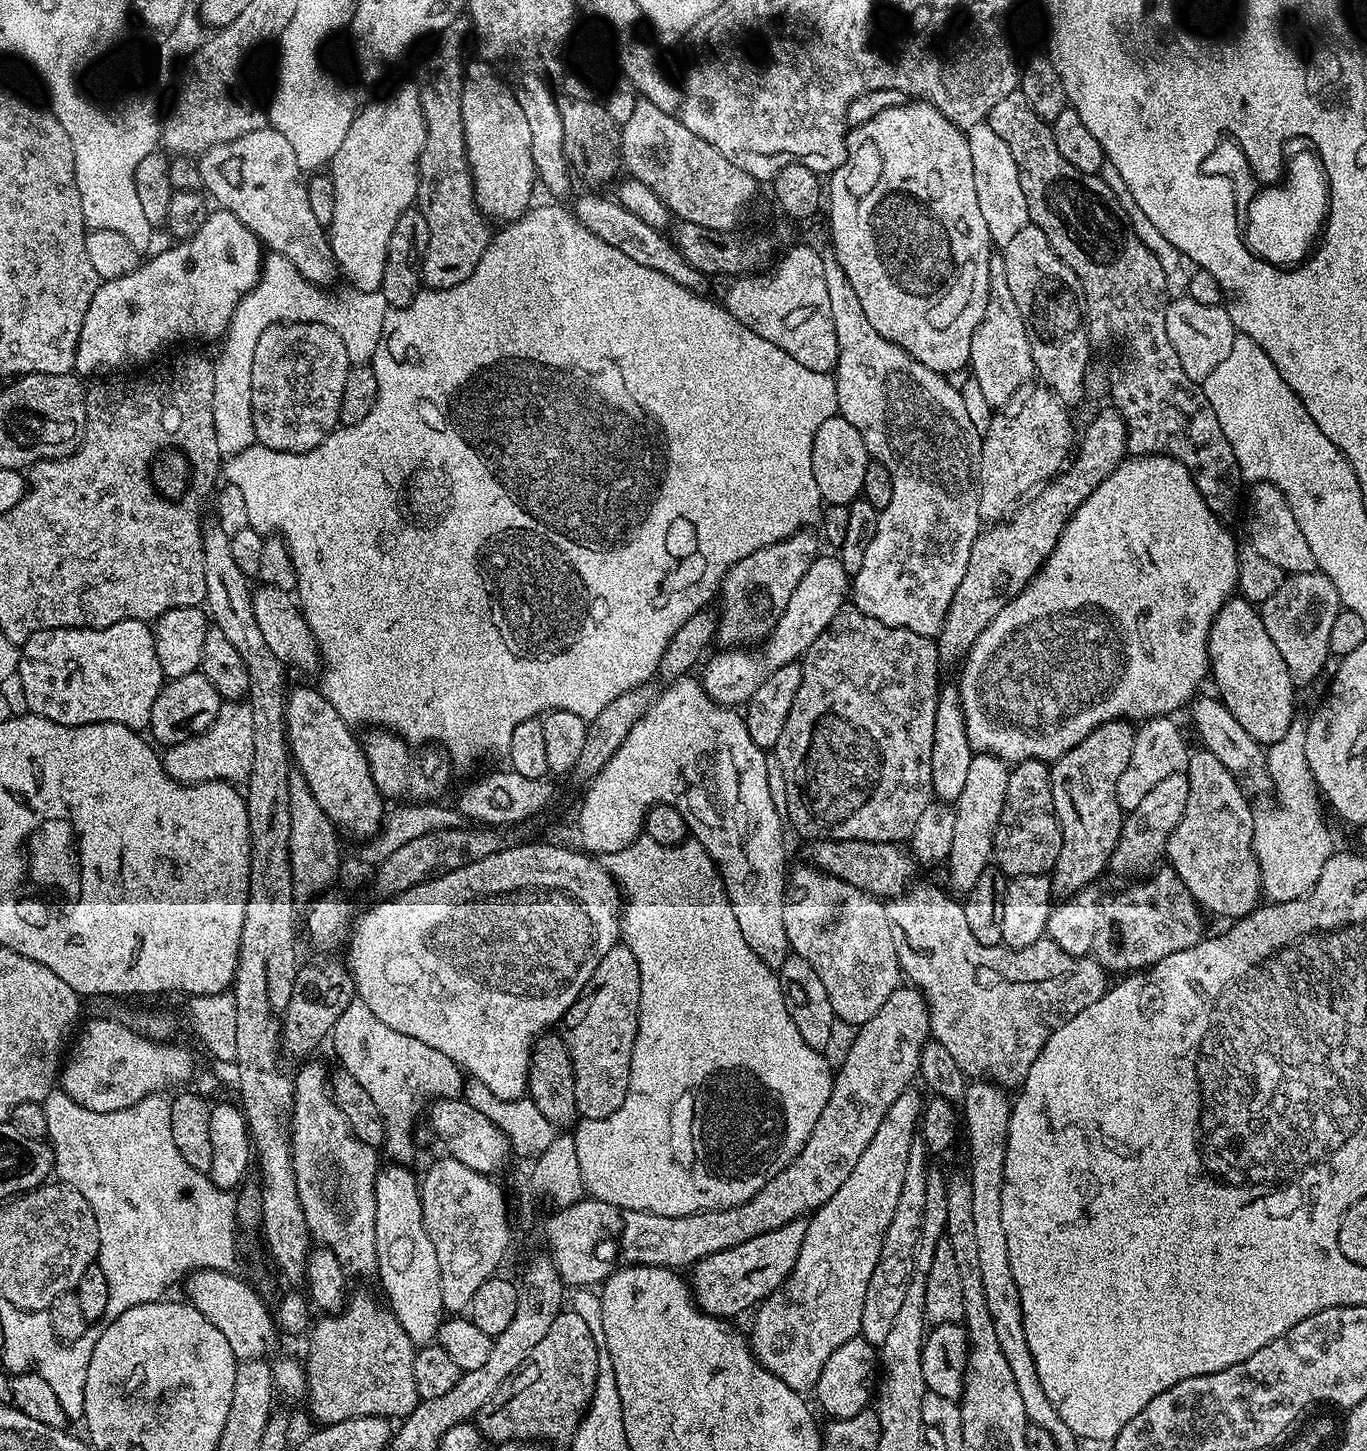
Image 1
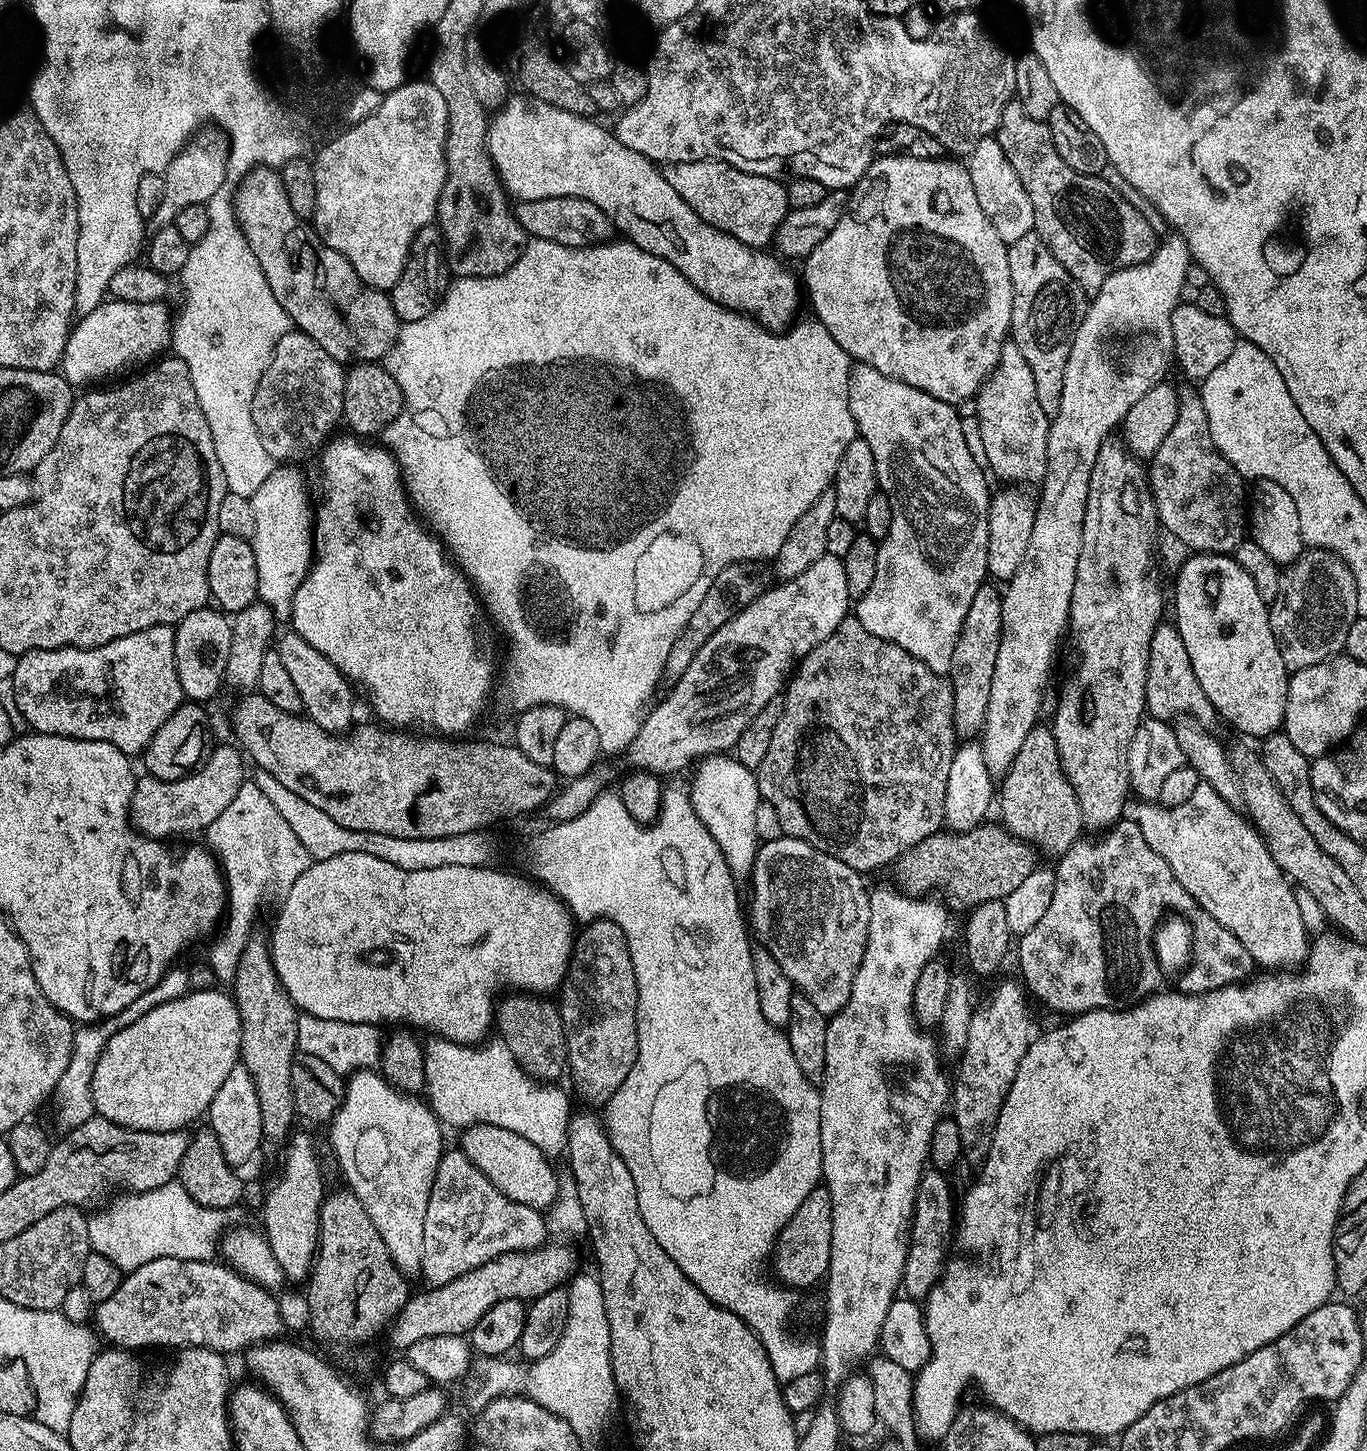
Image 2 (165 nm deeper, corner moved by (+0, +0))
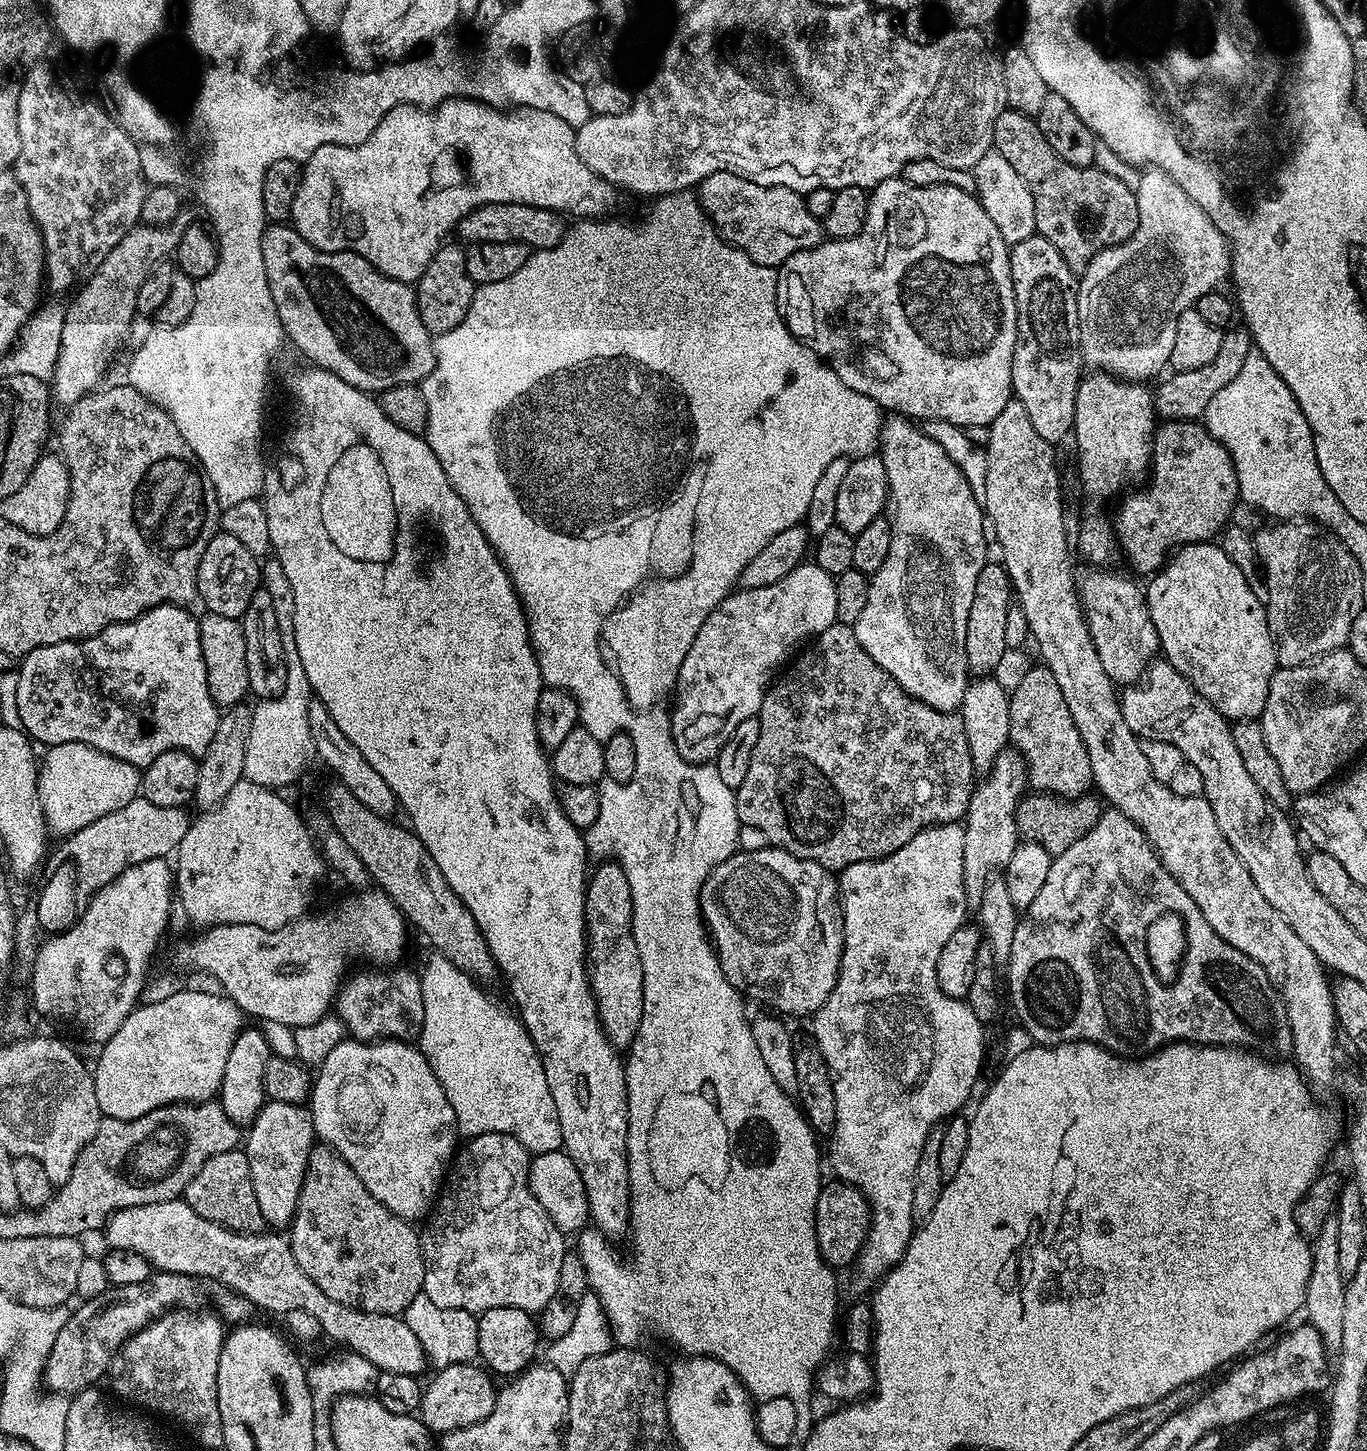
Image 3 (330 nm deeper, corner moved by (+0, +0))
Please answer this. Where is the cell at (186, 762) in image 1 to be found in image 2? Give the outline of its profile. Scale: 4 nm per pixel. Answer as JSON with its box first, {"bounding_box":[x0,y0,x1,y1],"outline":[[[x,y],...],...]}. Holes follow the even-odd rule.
{"bounding_box":[130,744,246,838],"outline":[[[224,744],[221,748],[213,747],[207,753],[206,759],[195,770],[188,775],[177,780],[159,780],[147,774],[141,775],[136,782],[136,788],[132,792],[132,802],[130,805],[130,824],[141,836],[149,838],[168,838],[164,836],[184,836],[187,832],[203,833],[234,802],[234,794],[246,782],[244,776],[245,757],[242,755],[239,747]]]}

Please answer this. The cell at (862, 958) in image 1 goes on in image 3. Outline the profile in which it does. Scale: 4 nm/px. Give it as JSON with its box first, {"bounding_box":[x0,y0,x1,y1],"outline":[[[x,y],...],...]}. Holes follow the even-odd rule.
{"bounding_box":[700,846,844,1018],"outline":[[[769,846],[753,852],[737,850],[733,856],[726,858],[726,862],[722,862],[706,878],[706,882],[700,891],[700,915],[704,917],[704,923],[716,950],[716,957],[720,959],[720,965],[726,974],[726,978],[749,1001],[761,1000],[762,1003],[769,1004],[772,1007],[769,1009],[775,1010],[785,1017],[805,1016],[805,1018],[811,1018],[823,1006],[826,998],[830,998],[830,994],[838,982],[840,963],[842,962],[844,915],[840,909],[840,900],[838,899],[838,880],[829,869],[822,867],[818,862],[798,858],[781,848]]]}

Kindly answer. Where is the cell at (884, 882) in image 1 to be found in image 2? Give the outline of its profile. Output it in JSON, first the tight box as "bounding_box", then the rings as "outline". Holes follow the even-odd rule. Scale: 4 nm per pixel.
{"bounding_box":[898,822,1038,910],"outline":[[[985,822],[977,828],[971,828],[965,832],[941,830],[930,838],[922,838],[922,842],[918,842],[918,846],[914,846],[898,861],[900,876],[904,879],[905,884],[903,887],[912,894],[926,894],[929,893],[926,891],[930,888],[944,888],[945,894],[948,895],[947,903],[953,909],[956,907],[968,910],[982,902],[1005,900],[1029,874],[1034,874],[1034,870],[1038,867],[1038,860],[1036,860],[1038,852],[1033,845],[1028,844],[1025,840],[1020,840],[999,823],[996,824]]]}

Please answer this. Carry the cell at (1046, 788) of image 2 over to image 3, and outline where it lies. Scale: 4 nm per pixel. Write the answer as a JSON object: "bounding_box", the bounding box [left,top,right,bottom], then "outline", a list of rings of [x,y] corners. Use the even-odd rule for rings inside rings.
{"bounding_box":[1008,666,1093,798],"outline":[[[1043,666],[1030,669],[1017,682],[1016,689],[1011,689],[1008,705],[1008,739],[1028,767],[1028,788],[1065,798],[1085,795],[1093,787],[1090,754],[1086,754],[1086,742],[1082,742],[1082,734],[1078,734],[1078,726],[1074,726],[1070,706],[1066,706],[1066,698],[1062,698],[1062,689],[1054,674]]]}

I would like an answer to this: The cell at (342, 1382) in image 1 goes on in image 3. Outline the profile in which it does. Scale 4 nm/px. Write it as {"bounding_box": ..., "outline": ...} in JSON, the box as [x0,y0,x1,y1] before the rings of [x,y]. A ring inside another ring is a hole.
{"bounding_box":[290,1147,424,1315],"outline":[[[313,1147],[290,1225],[290,1247],[298,1266],[310,1274],[314,1286],[318,1286],[322,1294],[352,1308],[360,1308],[363,1312],[401,1315],[410,1302],[421,1295],[424,1287],[424,1251],[420,1245],[420,1232],[412,1228],[415,1227],[409,1221],[382,1206],[382,1202],[378,1202],[378,1198],[366,1190],[362,1178],[354,1174],[351,1166],[333,1148]]]}

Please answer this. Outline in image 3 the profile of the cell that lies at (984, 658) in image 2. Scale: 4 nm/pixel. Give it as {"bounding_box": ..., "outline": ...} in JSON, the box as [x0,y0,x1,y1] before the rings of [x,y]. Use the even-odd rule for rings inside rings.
{"bounding_box":[966,562,1014,678],"outline":[[[985,562],[974,585],[974,598],[970,601],[970,618],[966,618],[966,662],[977,677],[984,678],[1004,660],[1009,651],[1006,646],[1006,610],[1014,602],[1012,583],[1003,563]]]}

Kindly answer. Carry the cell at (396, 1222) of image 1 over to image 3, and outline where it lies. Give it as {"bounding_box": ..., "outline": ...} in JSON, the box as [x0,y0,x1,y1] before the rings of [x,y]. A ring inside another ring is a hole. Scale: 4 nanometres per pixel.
{"bounding_box":[310,1038,458,1222],"outline":[[[345,1038],[330,1050],[330,1054],[326,1054],[318,1066],[310,1111],[317,1137],[351,1166],[354,1174],[362,1178],[366,1190],[370,1190],[382,1206],[409,1222],[420,1222],[427,1217],[458,1151],[458,1133],[454,1106],[450,1106],[442,1082],[438,1082],[430,1062],[415,1043],[406,1040],[365,1042]]]}

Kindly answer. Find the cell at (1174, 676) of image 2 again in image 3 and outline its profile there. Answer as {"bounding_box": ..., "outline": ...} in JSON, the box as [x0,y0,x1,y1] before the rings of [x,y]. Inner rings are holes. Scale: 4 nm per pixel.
{"bounding_box":[1078,570,1160,686],"outline":[[[1088,570],[1079,573],[1078,595],[1080,607],[1088,621],[1090,638],[1098,650],[1102,670],[1117,686],[1132,686],[1147,673],[1148,665],[1160,652],[1158,630],[1150,618],[1145,589],[1124,576],[1114,576],[1108,570]]]}

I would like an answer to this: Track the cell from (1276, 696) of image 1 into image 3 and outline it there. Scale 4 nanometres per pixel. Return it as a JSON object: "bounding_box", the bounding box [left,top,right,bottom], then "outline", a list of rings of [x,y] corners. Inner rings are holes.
{"bounding_box":[1146,543,1278,722],"outline":[[[1193,543],[1183,545],[1148,581],[1150,581],[1149,584],[1146,584],[1148,609],[1150,610],[1150,618],[1154,622],[1154,630],[1158,630],[1160,652],[1162,653],[1163,659],[1167,660],[1169,664],[1172,664],[1174,670],[1178,670],[1178,674],[1185,676],[1189,684],[1198,690],[1198,694],[1206,697],[1214,706],[1214,710],[1218,710],[1224,715],[1225,720],[1235,722],[1237,720],[1257,719],[1266,706],[1266,694],[1270,690],[1272,675],[1275,674],[1278,667],[1276,663],[1276,644],[1272,641],[1272,635],[1270,634],[1268,610],[1265,601],[1260,600],[1254,594],[1254,590],[1246,582],[1242,570],[1238,570],[1238,566],[1234,566],[1234,562],[1230,562],[1230,558],[1226,558],[1224,549],[1219,543]]]}

